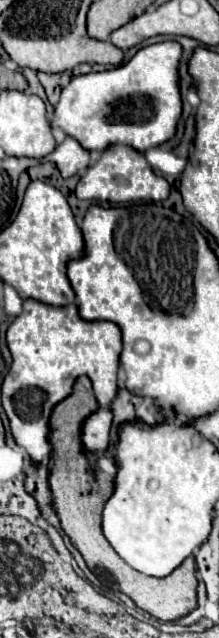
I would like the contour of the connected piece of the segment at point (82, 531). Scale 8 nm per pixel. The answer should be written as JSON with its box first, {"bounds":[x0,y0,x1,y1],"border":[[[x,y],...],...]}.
{"bounds":[48,376,198,622],"border":[[[80,376],[70,392],[62,402],[58,402],[52,408],[50,416],[50,434],[48,442],[52,446],[50,458],[52,458],[52,468],[50,468],[50,488],[54,494],[54,504],[56,512],[62,524],[62,530],[70,538],[70,542],[78,548],[78,552],[84,556],[88,568],[96,574],[96,578],[118,592],[124,592],[134,600],[134,604],[154,618],[162,622],[176,622],[188,612],[192,612],[198,602],[196,602],[196,590],[198,590],[198,578],[196,578],[196,560],[190,556],[170,578],[150,578],[134,568],[128,568],[124,560],[114,552],[110,542],[106,540],[102,532],[102,510],[106,500],[114,492],[114,482],[104,476],[98,468],[92,468],[82,454],[80,446],[80,426],[88,414],[92,414],[98,408],[94,392],[92,392],[92,382],[86,376]]]}

